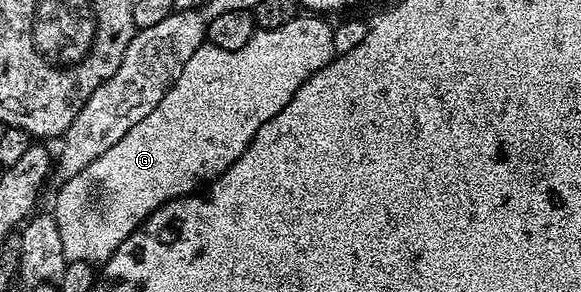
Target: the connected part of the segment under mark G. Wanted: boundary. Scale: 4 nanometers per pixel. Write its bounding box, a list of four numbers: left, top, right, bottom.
[53,16,335,264]

